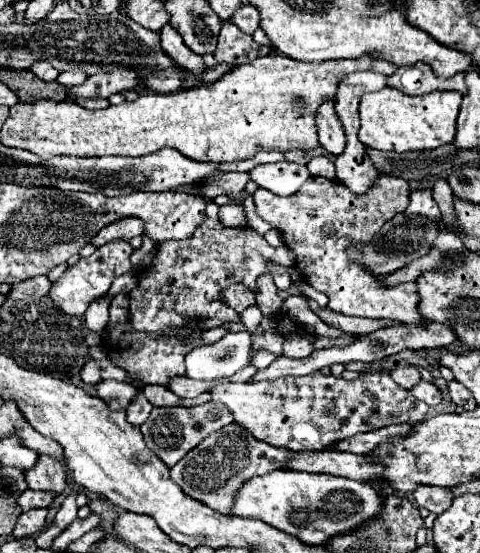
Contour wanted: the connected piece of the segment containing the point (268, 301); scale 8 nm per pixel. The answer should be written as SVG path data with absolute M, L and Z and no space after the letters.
M260 275L256 279L258 293L256 293L256 305L264 316L276 315L283 304L282 297L278 295L278 289L270 275Z

